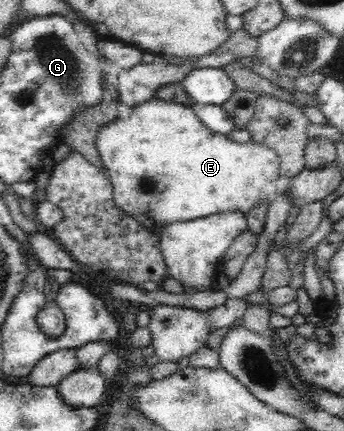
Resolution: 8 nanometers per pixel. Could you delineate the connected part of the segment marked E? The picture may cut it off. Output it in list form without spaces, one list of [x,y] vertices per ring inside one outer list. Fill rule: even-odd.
[[[157,98],[132,107],[128,118],[117,118],[96,136],[96,150],[113,183],[113,201],[147,229],[158,232],[166,224],[196,222],[217,212],[247,214],[255,204],[273,202],[281,192],[279,166],[283,159],[265,144],[235,142],[228,135],[214,134],[193,112],[193,107]]]

